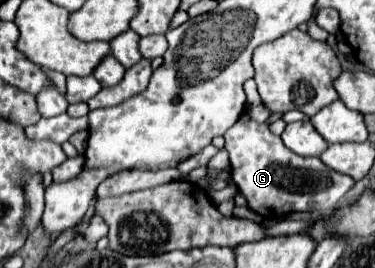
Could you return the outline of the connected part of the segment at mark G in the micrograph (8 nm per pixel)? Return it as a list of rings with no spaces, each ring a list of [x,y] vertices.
[[[240,121],[226,133],[226,149],[230,153],[232,181],[238,191],[248,199],[248,207],[264,219],[276,219],[294,211],[304,213],[330,213],[338,199],[354,185],[354,179],[326,167],[318,157],[300,157],[292,153],[280,137],[276,137],[266,123]]]

